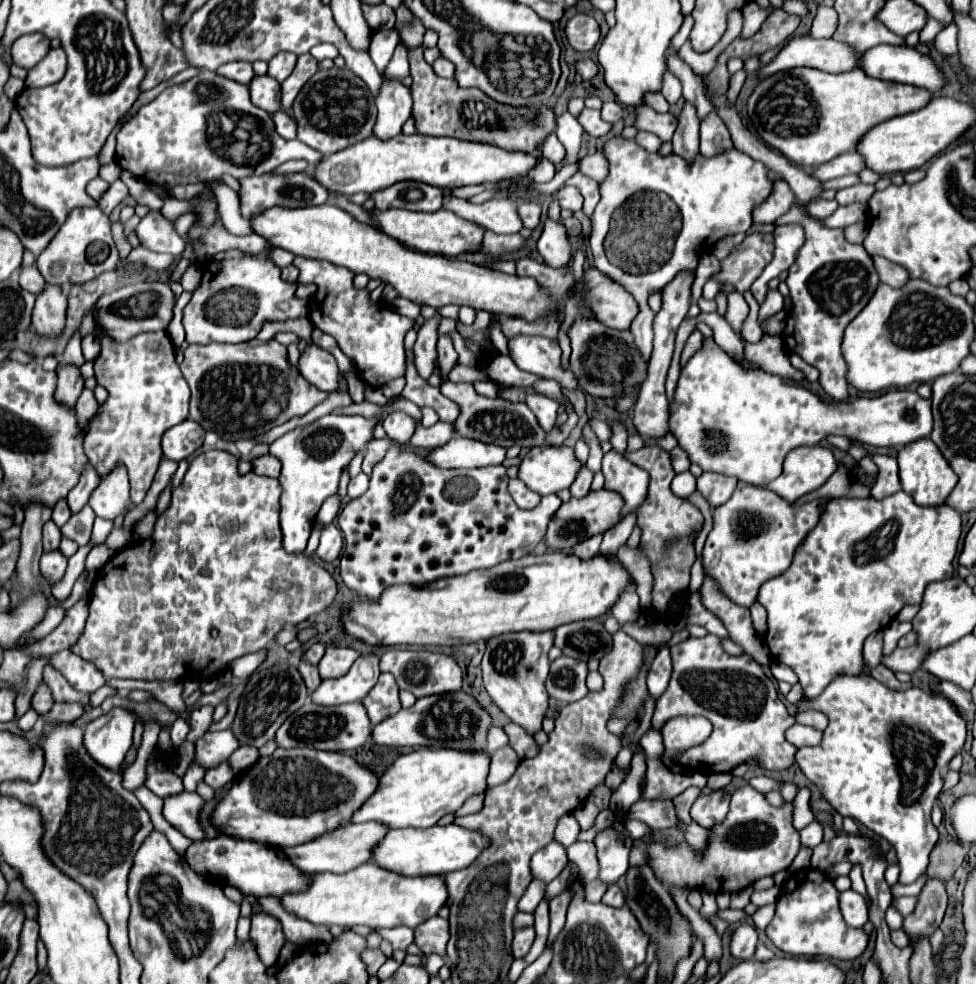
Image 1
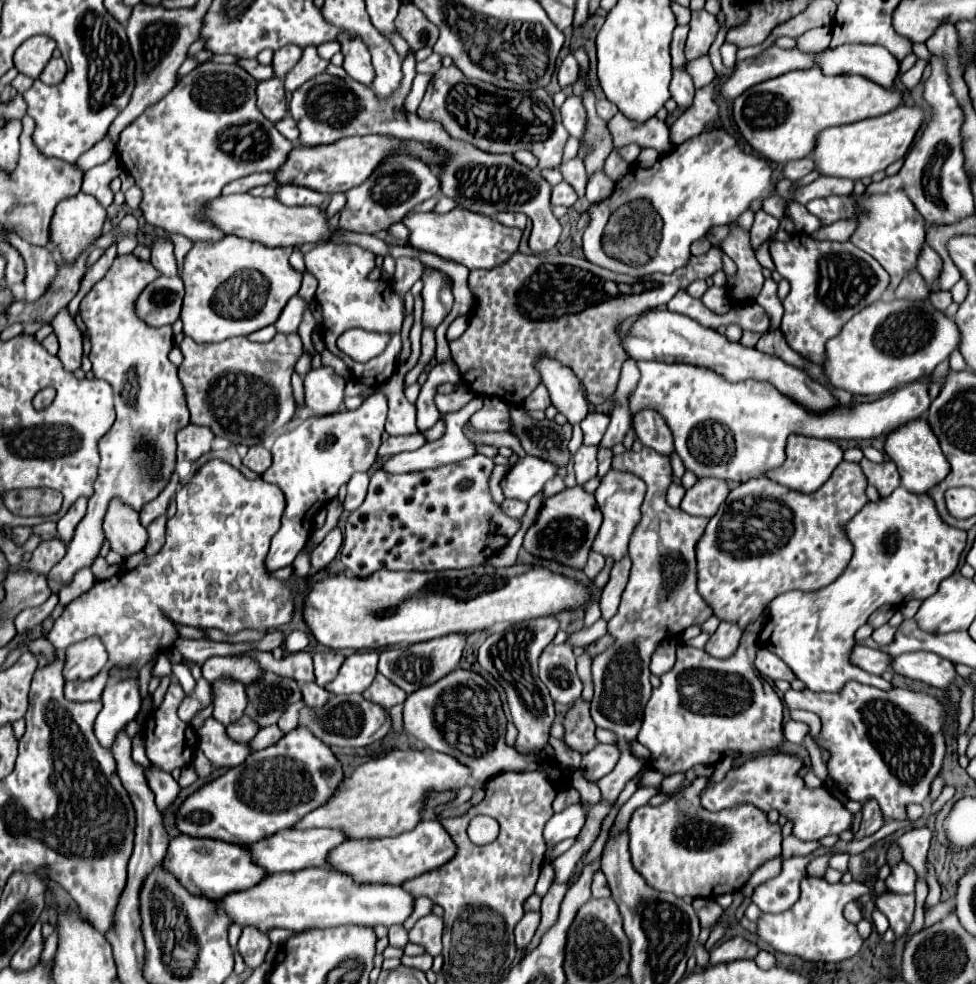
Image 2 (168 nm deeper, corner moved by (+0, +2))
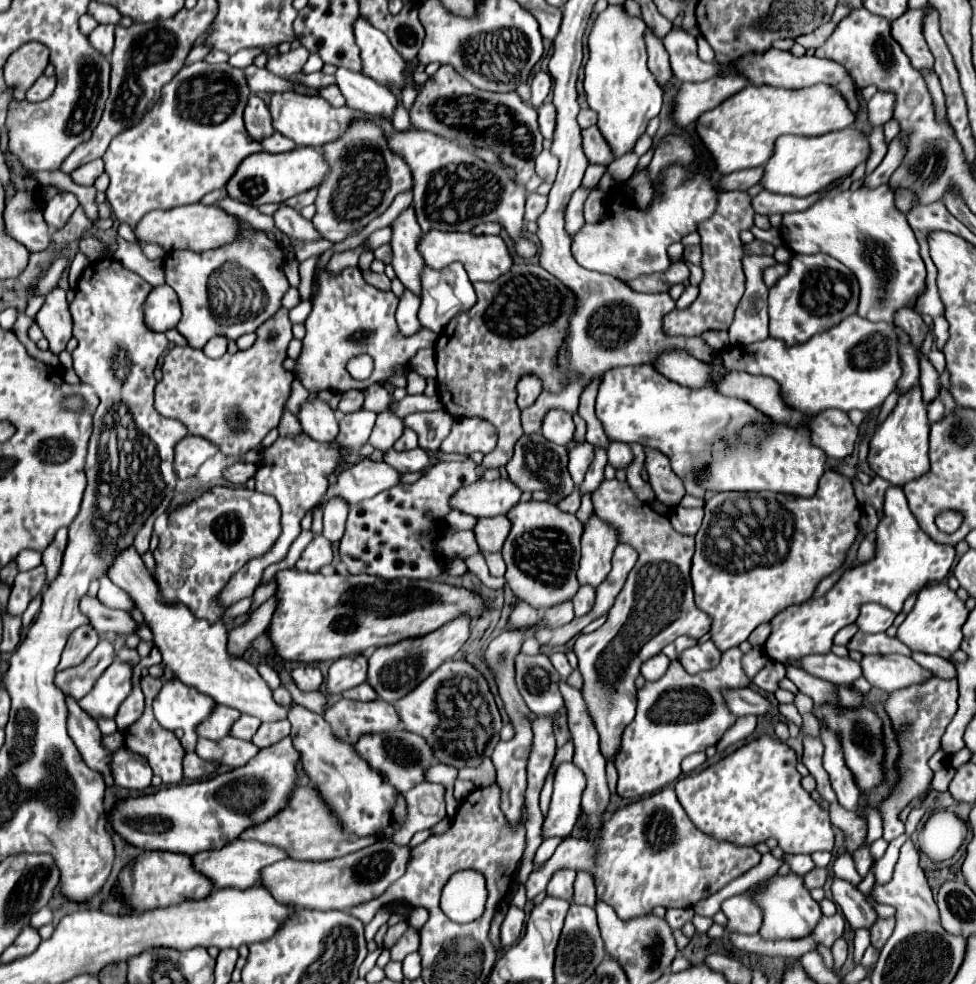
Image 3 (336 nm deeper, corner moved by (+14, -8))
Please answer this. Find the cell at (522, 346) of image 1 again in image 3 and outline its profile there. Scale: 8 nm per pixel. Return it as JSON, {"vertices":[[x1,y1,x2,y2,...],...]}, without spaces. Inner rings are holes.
{"vertices":[[550,409,544,415,542,435,546,439,550,439,552,443,566,445,568,441,572,441,572,433,574,433,574,421,572,421,572,415,568,411]]}

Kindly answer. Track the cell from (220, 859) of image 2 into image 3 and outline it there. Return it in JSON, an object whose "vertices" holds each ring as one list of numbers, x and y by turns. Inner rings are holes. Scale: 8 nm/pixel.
{"vertices":[[170,851,140,853,132,865,122,869,118,885,134,911,170,907,174,903,184,903,186,899,206,899,206,895,210,895,210,891,214,889,214,885,206,879,206,875,198,875,198,871,190,867,190,855]]}

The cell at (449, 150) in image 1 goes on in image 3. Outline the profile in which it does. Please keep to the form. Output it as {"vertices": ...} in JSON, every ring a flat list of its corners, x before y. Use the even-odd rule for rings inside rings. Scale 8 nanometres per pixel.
{"vertices":[[296,147,294,151,286,153,254,153,242,161,236,175,228,181,226,191,228,197,238,199,242,203,250,203,254,207,260,207,264,203,284,203,286,199,300,195,304,191,316,189,322,179,326,179,326,171,330,171,326,157,320,149,314,147]]}

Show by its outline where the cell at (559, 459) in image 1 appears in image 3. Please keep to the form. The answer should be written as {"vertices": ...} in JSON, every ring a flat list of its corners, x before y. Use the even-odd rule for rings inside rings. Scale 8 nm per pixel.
{"vertices":[[494,479,494,481,476,481,470,487,462,487,450,501,452,509,470,513,474,517,494,517,506,515,518,501,522,489,510,479]]}

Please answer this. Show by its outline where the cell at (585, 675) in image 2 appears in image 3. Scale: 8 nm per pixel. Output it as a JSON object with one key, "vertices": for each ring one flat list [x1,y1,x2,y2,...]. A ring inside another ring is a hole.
{"vertices":[[560,763,554,779,550,811,542,825,542,839,570,835,580,813,580,795,586,787,582,771,574,763]]}

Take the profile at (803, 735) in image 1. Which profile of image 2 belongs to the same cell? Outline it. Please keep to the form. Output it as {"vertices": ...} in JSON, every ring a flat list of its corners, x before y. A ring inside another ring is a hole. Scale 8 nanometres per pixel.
{"vertices":[[788,721,784,725,784,737,792,743,802,743,804,741,804,735,808,733,808,725,806,723,800,723,800,721]]}

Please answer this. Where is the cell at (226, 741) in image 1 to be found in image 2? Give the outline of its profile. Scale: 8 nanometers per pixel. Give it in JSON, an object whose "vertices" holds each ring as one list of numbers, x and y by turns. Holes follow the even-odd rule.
{"vertices":[[248,715,240,717,240,721,236,721,236,723,232,723,232,725,226,727,228,735,234,741,244,741,244,743,252,741,252,737,258,733,258,729,260,729,260,725,256,721,252,721,252,717,248,717]]}

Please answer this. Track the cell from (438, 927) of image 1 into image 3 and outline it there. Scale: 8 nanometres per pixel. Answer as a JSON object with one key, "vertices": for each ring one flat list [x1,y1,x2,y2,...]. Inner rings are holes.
{"vertices":[[400,921,400,923,396,923,396,925,392,925,390,929,388,929,388,933,386,933,386,939,384,939,384,945,390,949,406,931,410,929,410,923,408,921]]}

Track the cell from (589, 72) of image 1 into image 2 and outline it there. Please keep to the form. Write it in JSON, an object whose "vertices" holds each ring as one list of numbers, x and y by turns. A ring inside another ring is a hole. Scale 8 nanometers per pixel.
{"vertices":[[566,55,560,69,558,69,558,85,566,87,566,85,574,85,576,83,576,73,578,73,578,61,574,59,574,55]]}

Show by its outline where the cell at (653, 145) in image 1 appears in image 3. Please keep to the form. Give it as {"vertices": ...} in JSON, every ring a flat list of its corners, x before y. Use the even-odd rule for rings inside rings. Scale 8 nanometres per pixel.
{"vertices":[[590,165,588,169,586,169,586,175,584,175,584,181,582,181,582,185,584,187,594,187,594,185,598,185,598,181,602,179,602,175,608,171,608,167,602,167,602,165]]}

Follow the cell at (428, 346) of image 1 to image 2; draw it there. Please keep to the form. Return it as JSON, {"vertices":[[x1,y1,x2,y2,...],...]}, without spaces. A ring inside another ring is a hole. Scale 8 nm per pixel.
{"vertices":[[424,267,422,271,422,299,424,299,424,317,422,325,432,325,436,329,442,319,448,315,452,309,452,289,450,289,450,279,444,277,442,271]]}

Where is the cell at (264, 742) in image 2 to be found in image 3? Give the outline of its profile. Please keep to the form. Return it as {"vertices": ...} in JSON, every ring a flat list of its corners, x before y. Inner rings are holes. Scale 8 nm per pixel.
{"vertices":[[282,719,282,721,274,721,274,723,262,723,258,727,256,735,252,737,252,741,258,749,264,749,264,747,270,747,270,745,282,741,288,735,290,735,290,721]]}

